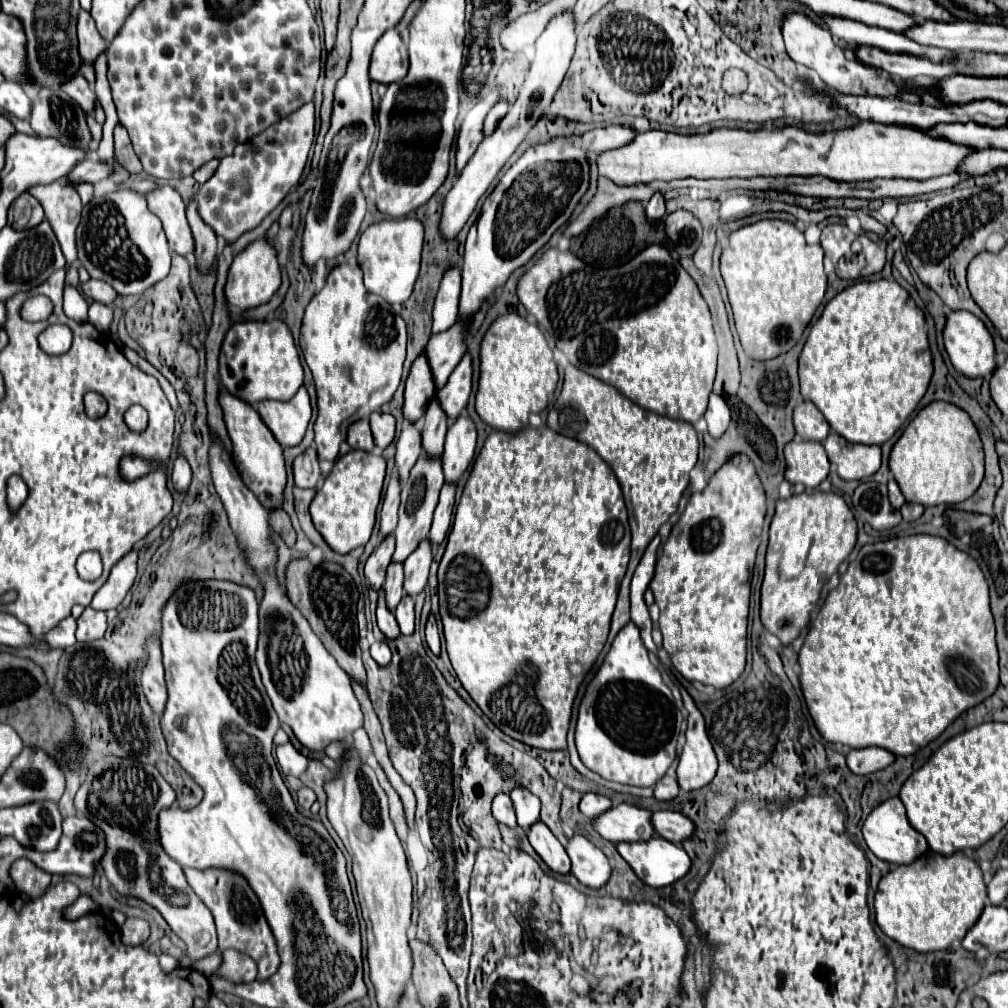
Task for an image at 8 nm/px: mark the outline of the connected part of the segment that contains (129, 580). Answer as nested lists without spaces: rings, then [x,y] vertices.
[[[137,549],[129,551],[123,559],[115,563],[109,579],[91,601],[93,609],[99,609],[99,611],[115,609],[123,601],[123,597],[129,593],[129,589],[133,587],[133,565],[137,563],[137,555],[139,555],[139,551],[137,553],[135,551]]]

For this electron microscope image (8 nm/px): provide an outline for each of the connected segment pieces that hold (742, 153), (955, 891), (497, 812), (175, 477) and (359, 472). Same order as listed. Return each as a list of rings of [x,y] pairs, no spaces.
[[[859,121],[857,127],[845,131],[831,131],[823,135],[813,135],[803,129],[785,127],[785,129],[759,129],[759,131],[741,131],[741,129],[717,129],[707,135],[679,135],[665,131],[647,131],[639,133],[635,141],[629,145],[603,151],[595,157],[599,175],[611,179],[617,185],[633,185],[633,183],[649,183],[649,181],[673,181],[673,179],[727,179],[727,177],[777,177],[777,175],[823,175],[835,181],[871,181],[871,179],[931,179],[939,175],[947,175],[955,171],[955,165],[967,157],[967,153],[975,153],[975,149],[967,145],[959,145],[947,141],[943,137],[935,139],[921,129],[911,127],[893,127],[879,125],[871,121]]]
[[[927,851],[915,863],[895,867],[879,881],[874,897],[876,924],[903,947],[919,953],[943,951],[953,941],[961,941],[971,925],[975,925],[985,907],[985,899],[983,873],[973,859],[961,851],[949,857]]]
[[[499,793],[495,799],[493,799],[493,817],[507,825],[507,827],[517,827],[517,821],[515,821],[515,809],[513,809],[513,801],[509,795],[505,793]]]
[[[179,453],[177,459],[173,461],[171,481],[173,481],[175,489],[179,489],[179,491],[187,491],[187,485],[191,483],[191,467],[187,465],[187,459],[183,457],[183,453]]]
[[[349,451],[341,455],[323,487],[317,491],[311,503],[311,517],[315,529],[321,533],[325,543],[337,553],[349,553],[363,547],[375,527],[375,513],[381,499],[385,479],[385,459],[373,451]]]

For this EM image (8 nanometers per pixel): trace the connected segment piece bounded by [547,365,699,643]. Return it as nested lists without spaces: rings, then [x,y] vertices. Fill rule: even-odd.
[[[567,365],[565,381],[561,395],[555,405],[549,409],[547,425],[567,437],[579,439],[591,445],[613,469],[623,489],[625,505],[629,511],[629,525],[633,533],[631,543],[631,561],[619,591],[619,601],[611,621],[609,643],[619,633],[623,625],[629,623],[629,579],[645,553],[649,541],[657,535],[659,527],[669,521],[669,517],[677,511],[679,499],[689,485],[689,471],[697,463],[697,433],[691,423],[677,421],[671,417],[657,415],[647,411],[621,395],[615,387],[589,377],[585,371]]]

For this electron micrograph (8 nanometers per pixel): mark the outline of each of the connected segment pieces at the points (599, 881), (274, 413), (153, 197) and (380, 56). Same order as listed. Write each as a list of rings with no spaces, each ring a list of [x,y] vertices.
[[[575,835],[569,839],[565,851],[571,857],[571,873],[579,883],[591,889],[601,889],[611,877],[611,865],[601,849],[597,849],[583,835]]]
[[[305,387],[297,391],[297,395],[283,403],[283,401],[261,401],[257,405],[257,413],[263,423],[269,427],[273,437],[283,447],[295,447],[303,441],[309,419],[311,419],[311,405]]]
[[[163,185],[147,195],[147,203],[149,209],[161,219],[169,247],[183,257],[191,255],[195,251],[195,241],[185,217],[185,203],[181,195],[173,187]]]
[[[389,29],[383,33],[383,37],[377,41],[371,57],[371,69],[369,75],[377,83],[393,83],[407,75],[409,69],[409,57],[407,47],[401,41],[401,35],[397,29]]]

